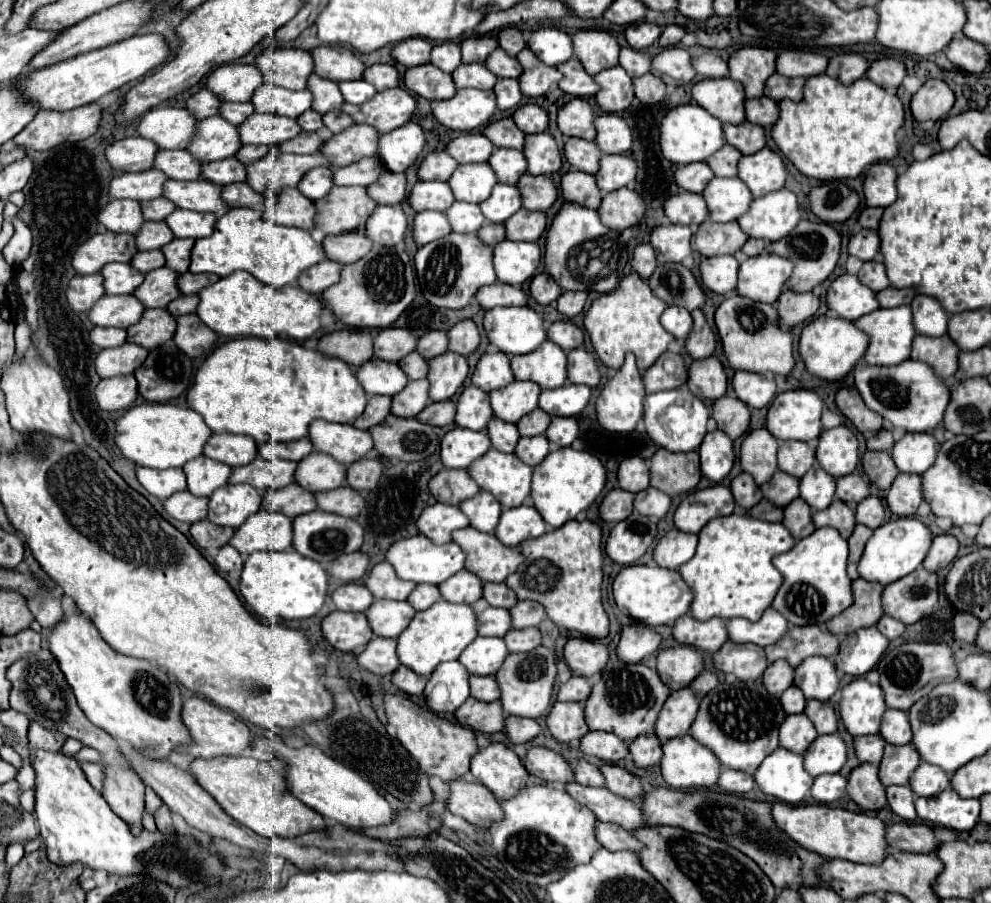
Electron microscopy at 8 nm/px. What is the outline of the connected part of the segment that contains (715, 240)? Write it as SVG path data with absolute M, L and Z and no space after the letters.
M705 221L699 225L699 253L703 257L735 255L743 249L749 237L739 229L737 221L713 223Z

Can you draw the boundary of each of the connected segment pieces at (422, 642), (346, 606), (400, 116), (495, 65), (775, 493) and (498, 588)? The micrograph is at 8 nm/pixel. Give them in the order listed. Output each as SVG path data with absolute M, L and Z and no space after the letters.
M437 601L431 609L417 613L409 629L397 637L399 661L413 669L417 675L431 675L443 661L455 661L463 649L477 637L477 615L471 605L455 605L449 601Z
M345 583L337 587L331 599L339 611L367 611L375 601L371 591L361 583Z
M403 87L385 89L363 105L343 105L343 111L349 113L355 123L373 125L379 129L379 133L389 133L405 125L413 117L415 109L415 97L411 97L411 93Z
M495 49L495 53L491 53L491 57L487 57L485 61L487 69L495 71L497 77L519 77L523 73L523 67L519 65L519 61L507 53L503 53L503 49Z
M777 471L767 485L761 485L761 489L771 503L779 507L787 507L793 499L799 497L799 479L789 473Z
M485 583L483 597L491 607L503 607L503 609L513 609L519 601L505 583Z

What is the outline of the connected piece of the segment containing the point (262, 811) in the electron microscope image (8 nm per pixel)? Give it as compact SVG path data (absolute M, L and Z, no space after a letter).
M223 755L213 759L195 759L189 765L189 773L229 817L263 837L295 837L305 831L325 829L325 819L319 813L311 811L311 807L303 805L297 797L293 797L283 785L279 769L269 763L257 761L249 755Z

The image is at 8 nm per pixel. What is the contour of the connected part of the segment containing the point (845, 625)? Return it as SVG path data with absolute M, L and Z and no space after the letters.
M865 579L853 581L853 597L855 597L853 605L847 607L837 617L833 617L827 623L827 629L837 637L845 637L849 633L855 633L855 629L875 625L883 617L881 595L883 595L881 583Z

